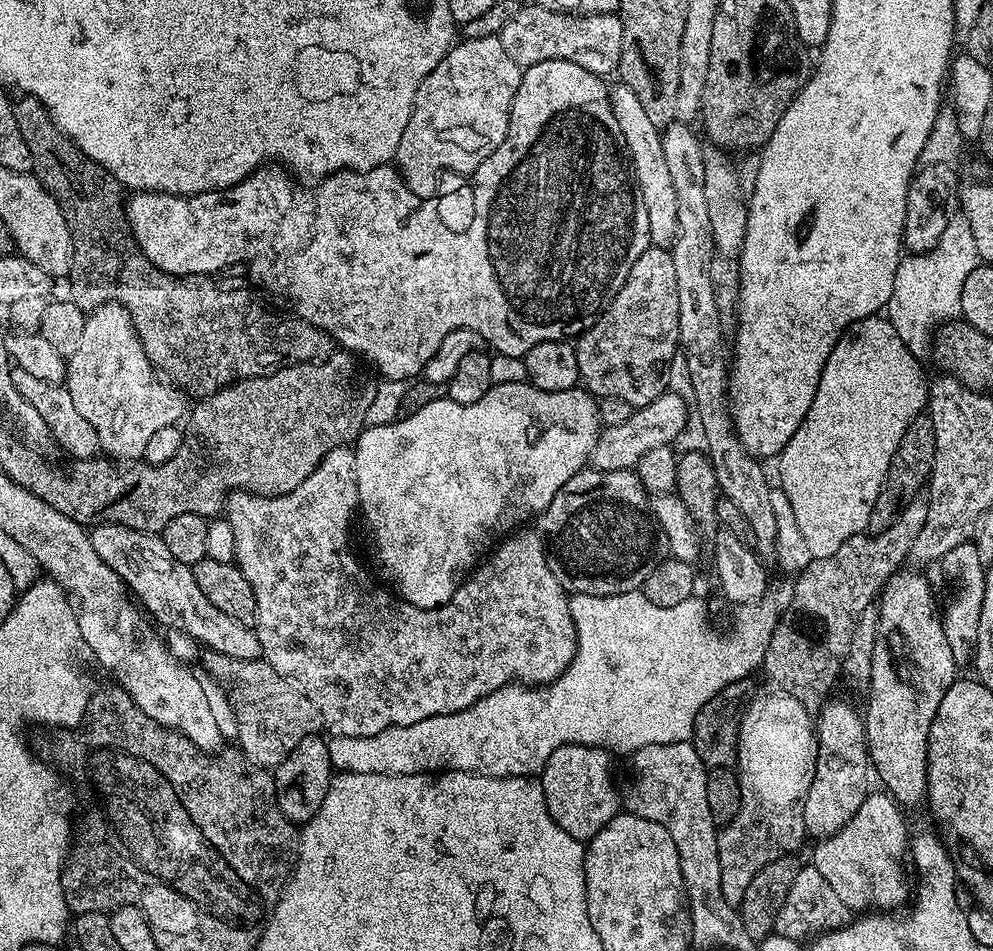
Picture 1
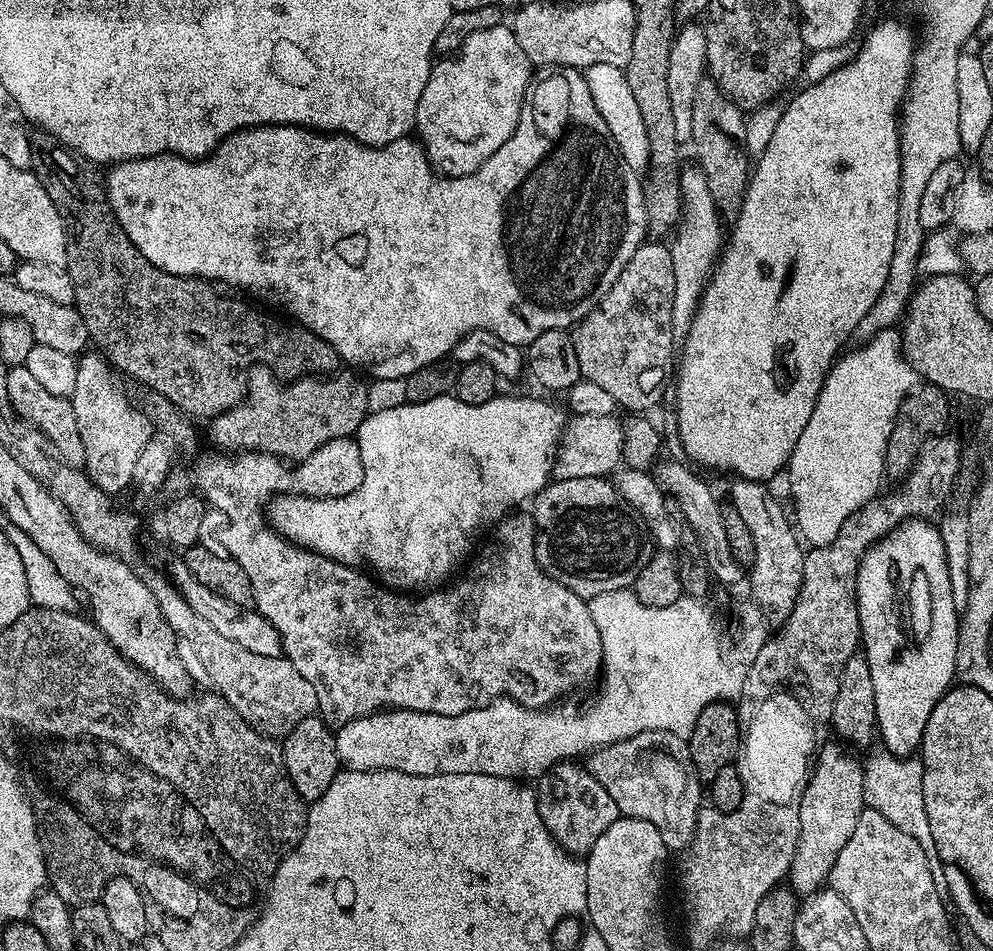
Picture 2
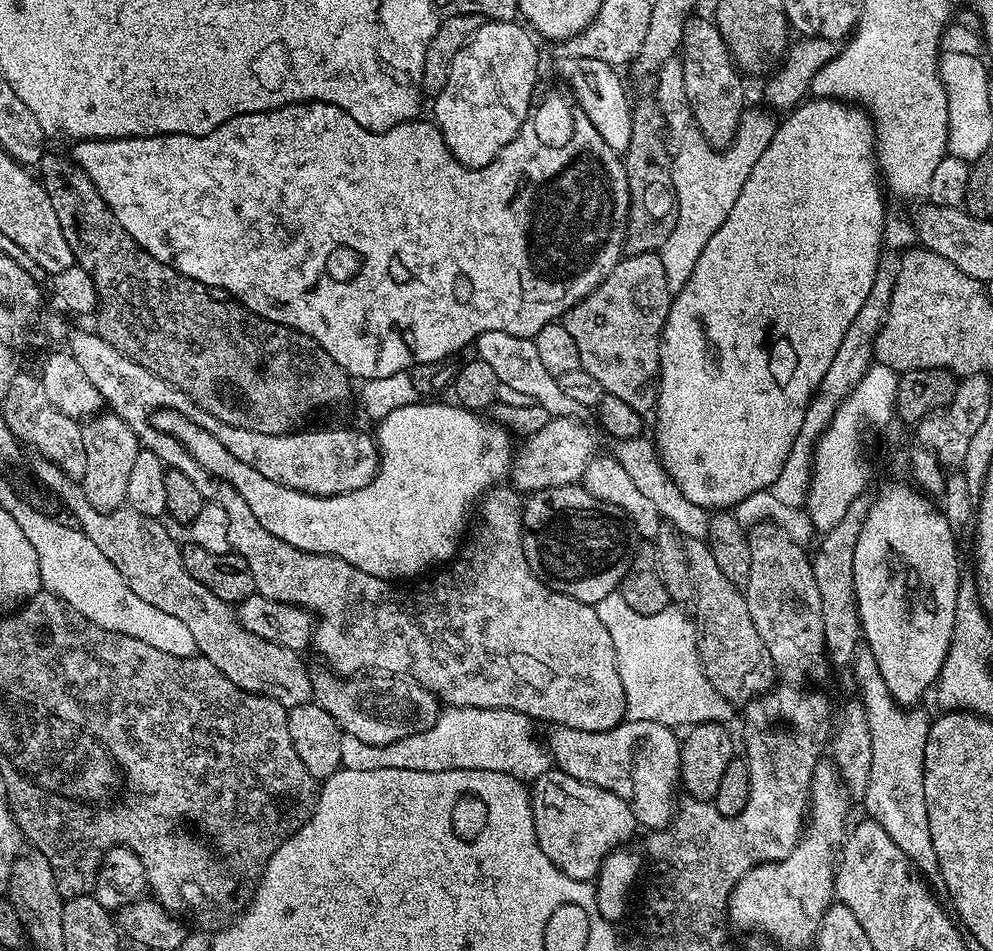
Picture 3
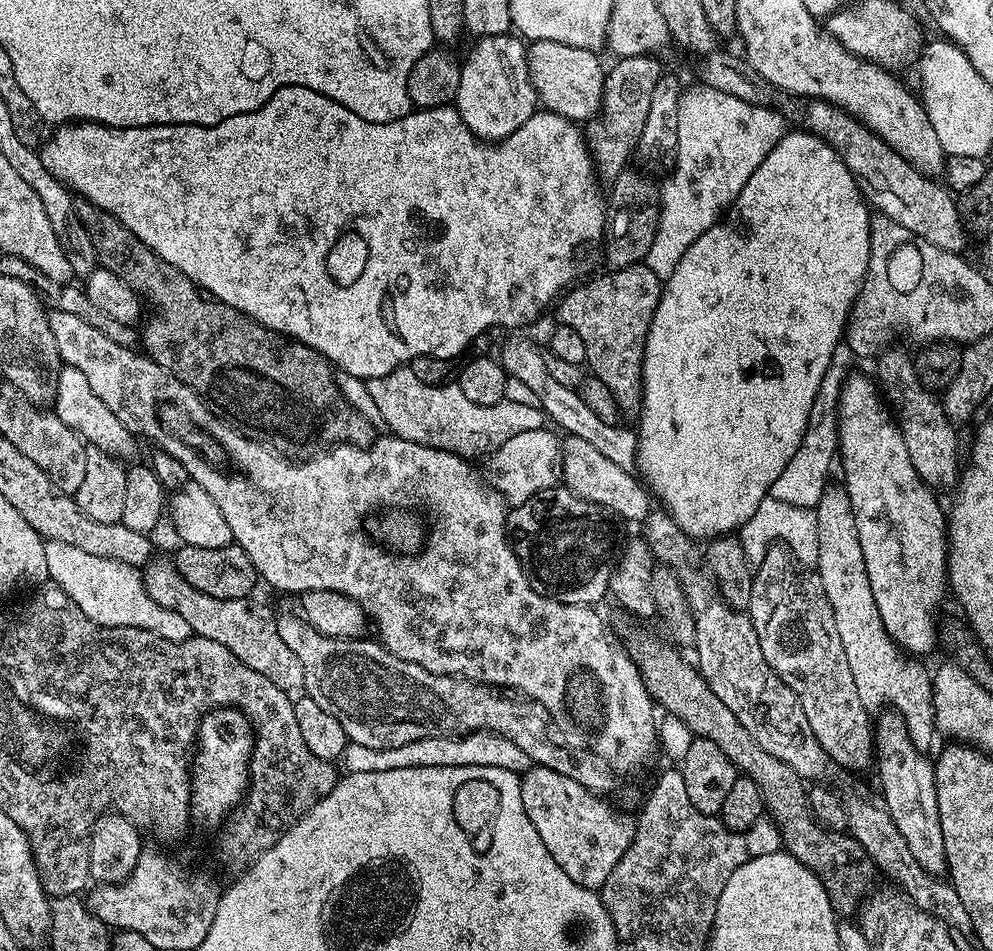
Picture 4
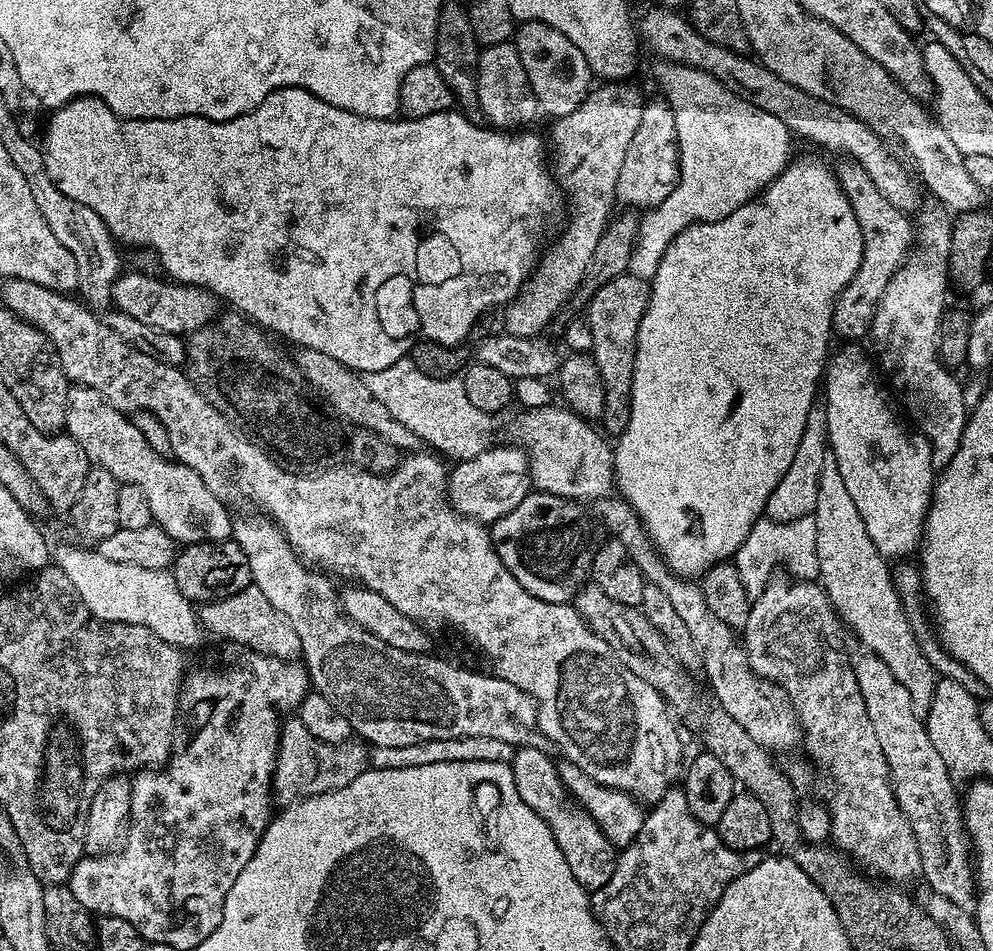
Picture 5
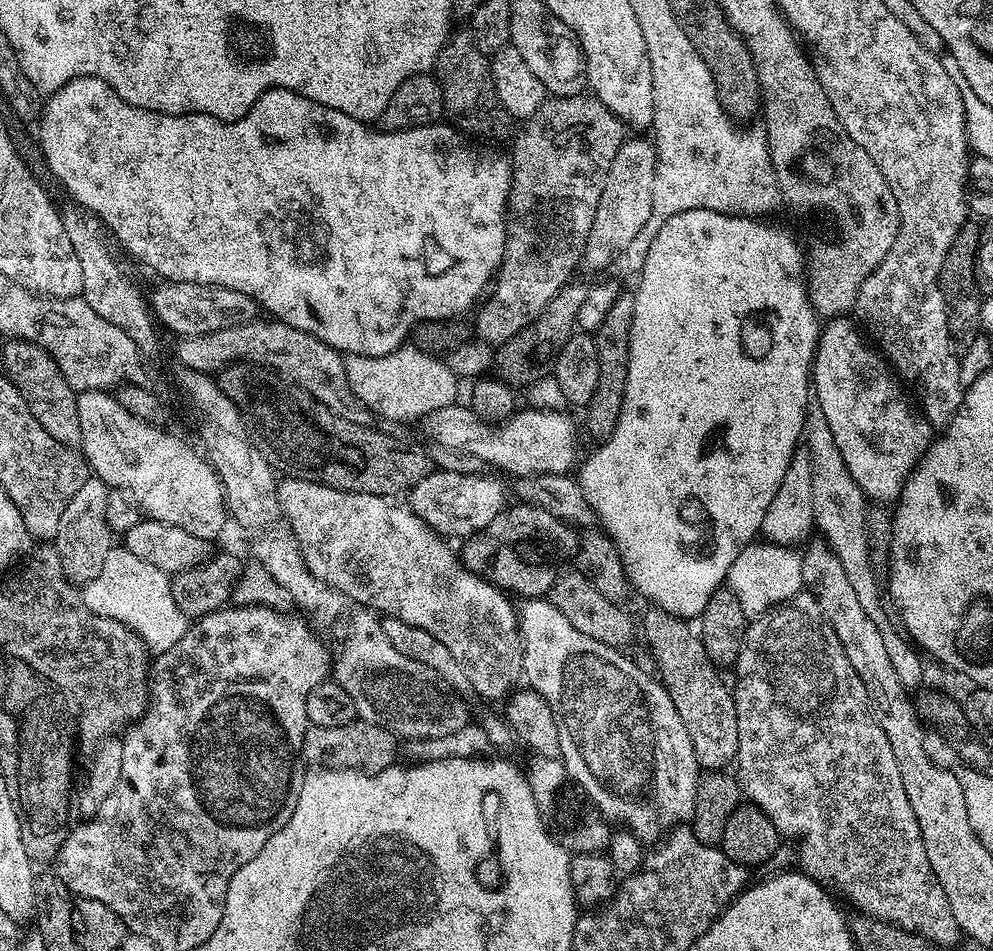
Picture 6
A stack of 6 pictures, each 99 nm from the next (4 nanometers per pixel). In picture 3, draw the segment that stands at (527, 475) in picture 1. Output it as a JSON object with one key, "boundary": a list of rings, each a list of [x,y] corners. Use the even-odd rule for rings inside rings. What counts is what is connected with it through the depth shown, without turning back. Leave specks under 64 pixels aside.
{"boundary":[[[417,402],[386,414],[386,418],[379,421],[377,428],[380,429],[374,432],[378,449],[376,477],[358,490],[337,496],[312,496],[308,492],[300,492],[297,488],[274,482],[266,478],[266,474],[258,474],[254,466],[234,458],[234,454],[229,454],[222,464],[208,464],[208,472],[229,483],[250,506],[251,513],[258,518],[258,526],[274,534],[274,538],[282,538],[282,542],[303,552],[337,556],[374,578],[408,582],[404,580],[426,571],[431,564],[451,561],[457,555],[469,527],[468,515],[471,512],[473,515],[485,492],[499,485],[503,476],[505,479],[509,475],[514,455],[513,433],[503,424],[491,419],[483,420],[484,418],[481,413],[472,412],[469,408],[459,407],[452,402]],[[456,436],[464,440],[464,444],[457,448]],[[456,452],[460,455],[457,460]]]}

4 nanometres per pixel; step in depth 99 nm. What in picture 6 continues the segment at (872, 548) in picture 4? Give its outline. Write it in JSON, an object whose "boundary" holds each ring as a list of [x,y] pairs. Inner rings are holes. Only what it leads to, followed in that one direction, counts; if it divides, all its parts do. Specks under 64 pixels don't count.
{"boundary":[[[837,318],[821,327],[810,384],[851,478],[869,501],[888,506],[899,500],[909,474],[934,439],[934,429],[924,415],[904,401],[905,389],[887,359],[850,321]]]}

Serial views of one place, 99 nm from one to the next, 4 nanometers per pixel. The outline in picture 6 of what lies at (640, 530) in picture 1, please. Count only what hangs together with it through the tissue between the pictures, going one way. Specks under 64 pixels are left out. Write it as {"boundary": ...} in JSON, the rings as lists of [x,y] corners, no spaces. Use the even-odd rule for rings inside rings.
{"boundary":[[[523,502],[514,504],[505,507],[490,526],[463,541],[463,567],[501,590],[510,588],[520,598],[547,597],[557,576],[567,565],[564,563],[571,561],[578,551],[577,529],[550,514],[550,510]]]}

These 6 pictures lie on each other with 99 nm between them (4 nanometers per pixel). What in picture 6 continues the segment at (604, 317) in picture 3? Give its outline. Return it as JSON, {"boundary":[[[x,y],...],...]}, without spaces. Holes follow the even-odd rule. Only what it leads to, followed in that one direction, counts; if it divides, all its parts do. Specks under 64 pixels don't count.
{"boundary":[[[621,294],[614,302],[614,306],[610,306],[602,326],[598,326],[598,330],[594,333],[598,346],[598,387],[594,390],[594,398],[590,398],[590,402],[583,409],[582,415],[589,434],[596,442],[608,440],[610,434],[614,434],[614,426],[618,426],[618,414],[622,414],[622,402],[626,394],[626,370],[630,366],[630,322],[634,322],[634,295]]]}

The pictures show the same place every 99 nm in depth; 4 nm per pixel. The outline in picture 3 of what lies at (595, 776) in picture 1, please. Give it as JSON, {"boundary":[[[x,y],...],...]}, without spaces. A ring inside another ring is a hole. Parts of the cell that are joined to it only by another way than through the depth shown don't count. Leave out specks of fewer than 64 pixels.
{"boundary":[[[549,770],[531,785],[532,817],[542,854],[575,880],[595,881],[602,862],[638,831],[631,806],[610,790],[570,778],[570,774]]]}

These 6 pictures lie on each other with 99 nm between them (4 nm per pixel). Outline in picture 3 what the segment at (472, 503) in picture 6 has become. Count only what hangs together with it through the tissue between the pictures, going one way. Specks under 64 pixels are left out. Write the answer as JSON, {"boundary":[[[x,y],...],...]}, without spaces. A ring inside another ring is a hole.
{"boundary":[[[571,416],[549,418],[542,430],[523,441],[513,455],[510,484],[521,494],[531,494],[554,486],[566,486],[583,481],[584,471],[592,457],[597,455],[597,433],[584,425],[585,421]]]}

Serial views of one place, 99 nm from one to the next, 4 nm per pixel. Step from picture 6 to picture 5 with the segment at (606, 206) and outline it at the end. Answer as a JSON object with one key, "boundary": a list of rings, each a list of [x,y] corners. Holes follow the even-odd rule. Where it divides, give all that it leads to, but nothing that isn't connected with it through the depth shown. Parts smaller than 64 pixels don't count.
{"boundary":[[[649,99],[642,110],[642,122],[630,138],[626,158],[622,158],[622,170],[618,174],[617,201],[632,210],[648,210],[663,202],[674,190],[680,178],[680,153],[676,141],[674,110],[667,100]]]}

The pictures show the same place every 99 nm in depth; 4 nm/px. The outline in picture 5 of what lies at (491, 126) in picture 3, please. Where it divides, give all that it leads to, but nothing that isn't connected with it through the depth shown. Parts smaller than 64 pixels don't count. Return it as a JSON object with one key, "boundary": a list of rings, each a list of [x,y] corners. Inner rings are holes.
{"boundary":[[[515,43],[490,44],[479,53],[478,63],[474,69],[476,82],[476,104],[484,111],[489,125],[500,130],[516,130],[528,126],[538,116],[538,105],[534,90],[526,78],[522,58],[518,58]]]}

